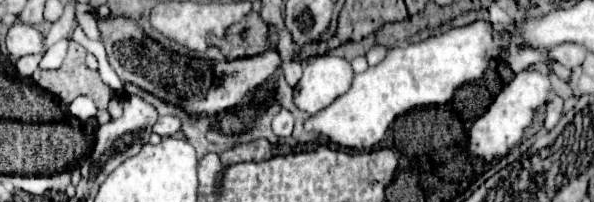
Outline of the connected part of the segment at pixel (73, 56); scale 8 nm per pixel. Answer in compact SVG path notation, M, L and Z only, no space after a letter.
M70 41L68 57L64 59L60 69L36 69L32 79L38 87L46 89L54 97L58 97L64 103L70 103L78 95L90 97L98 109L106 109L110 99L118 97L122 91L110 89L102 79L98 71L88 69L86 61L86 49L74 41Z

